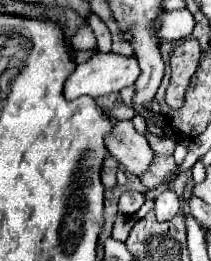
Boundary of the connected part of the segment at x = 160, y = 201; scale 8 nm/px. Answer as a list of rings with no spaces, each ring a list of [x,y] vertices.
[[[165,190],[155,200],[155,214],[159,222],[171,220],[179,212],[179,198],[173,190]]]

